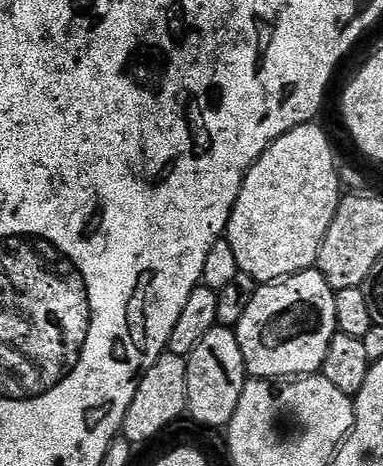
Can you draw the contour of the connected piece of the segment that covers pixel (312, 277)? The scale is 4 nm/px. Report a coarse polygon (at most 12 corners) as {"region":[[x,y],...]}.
{"region":[[318,267],[259,284],[234,327],[260,380],[318,373],[337,331]]}

